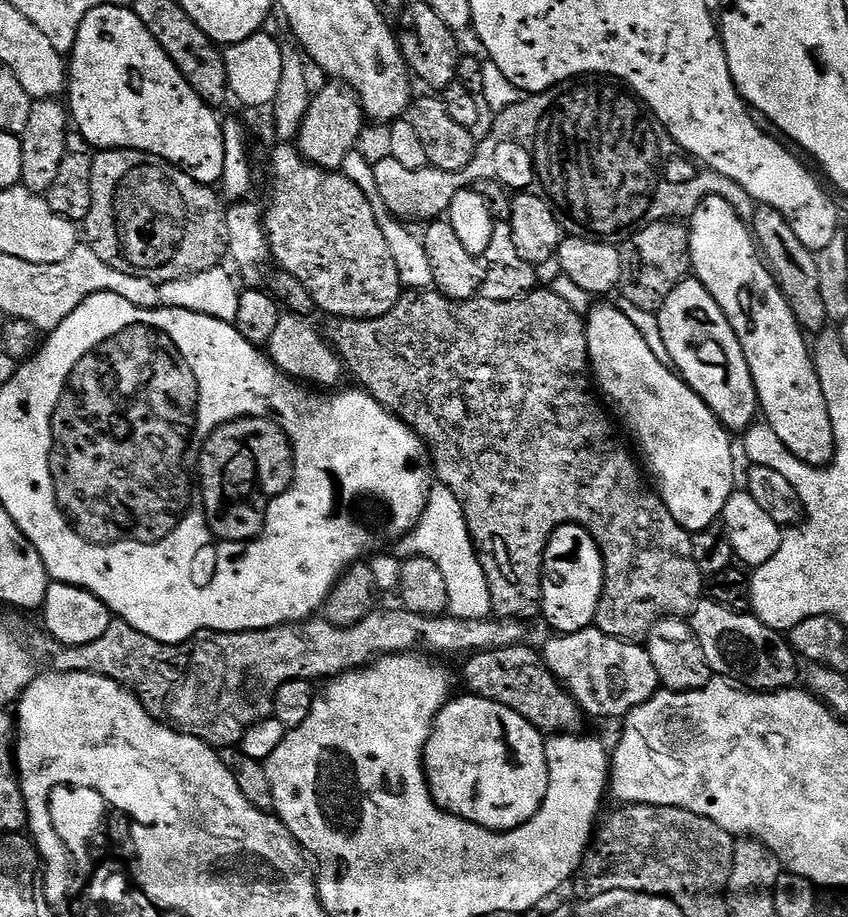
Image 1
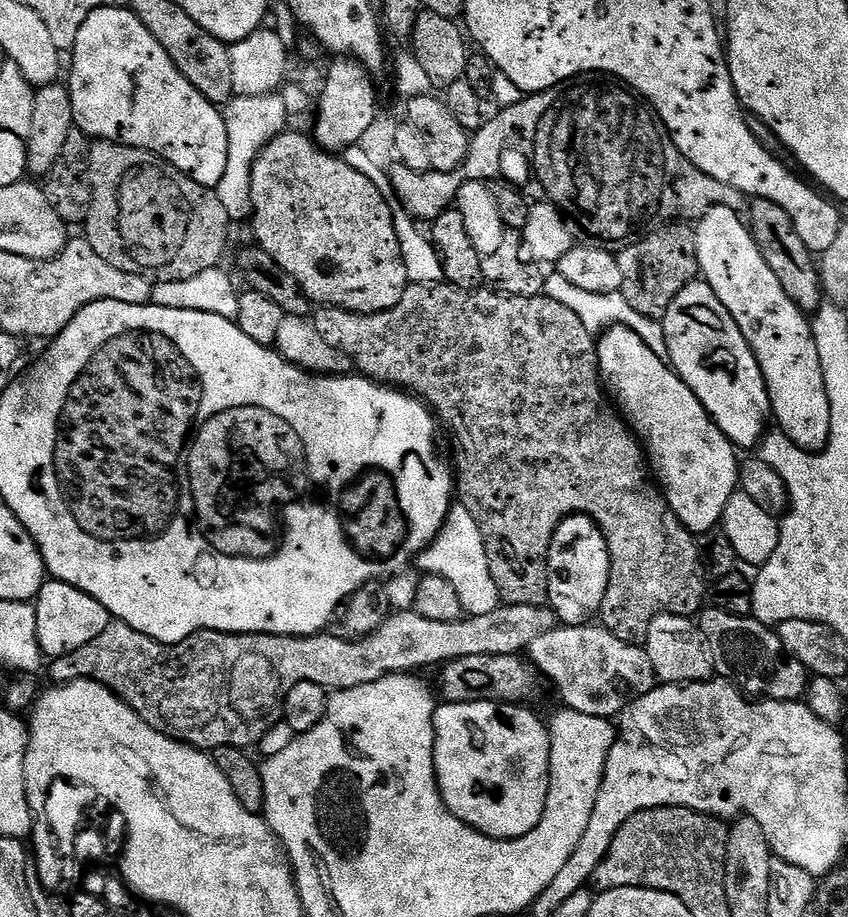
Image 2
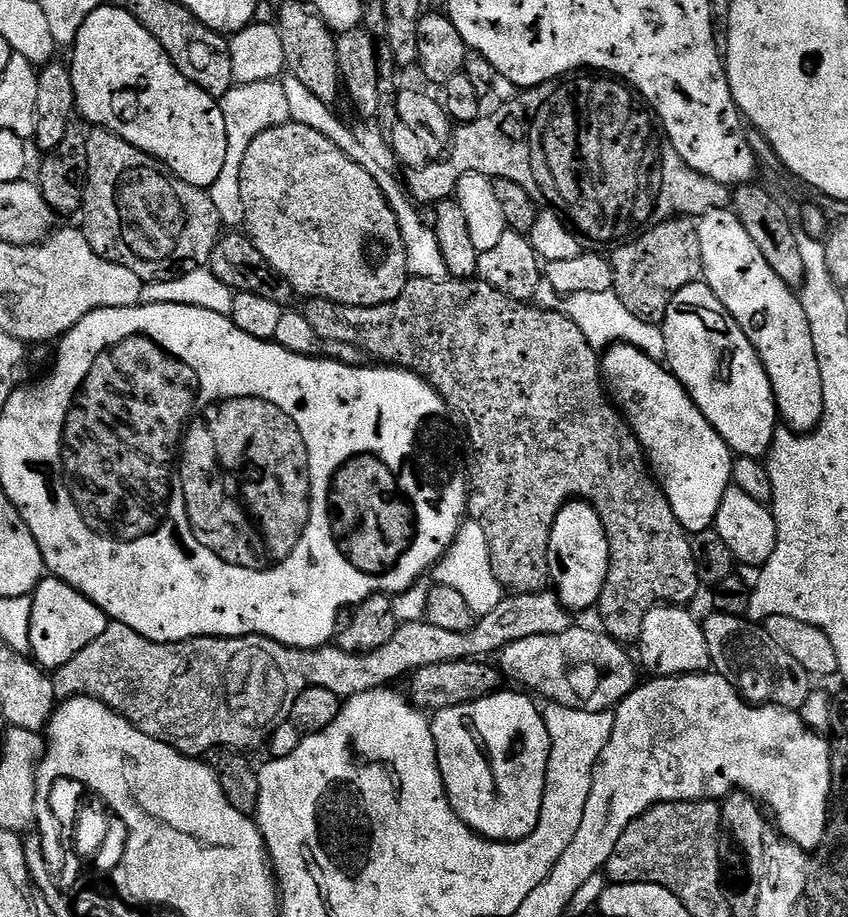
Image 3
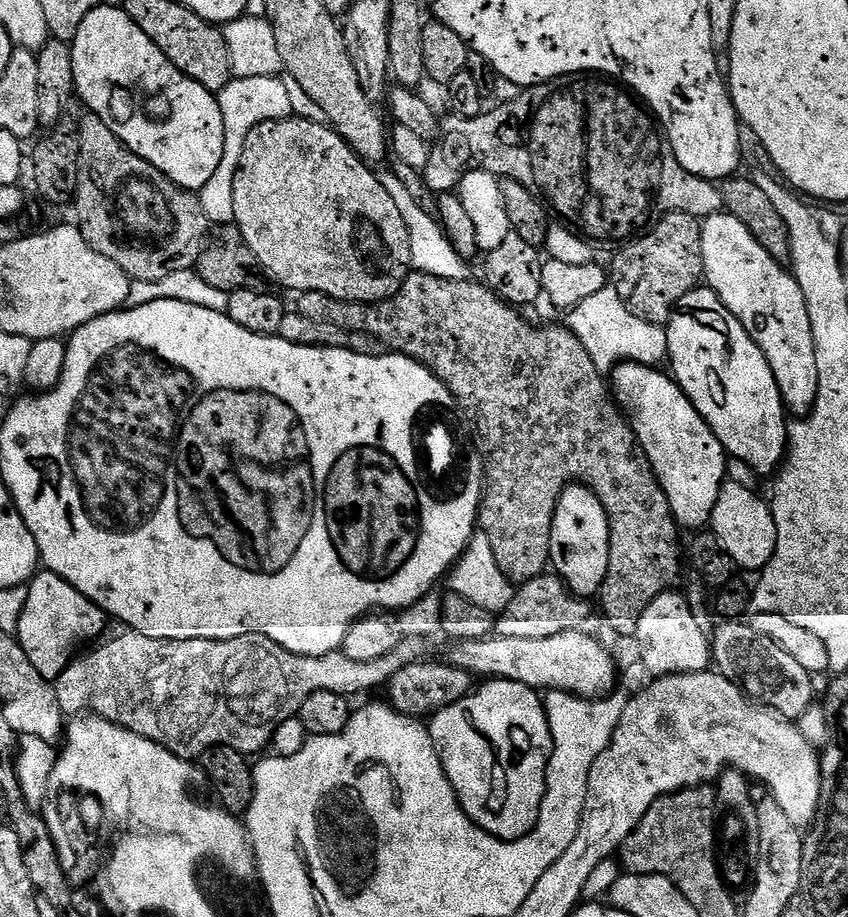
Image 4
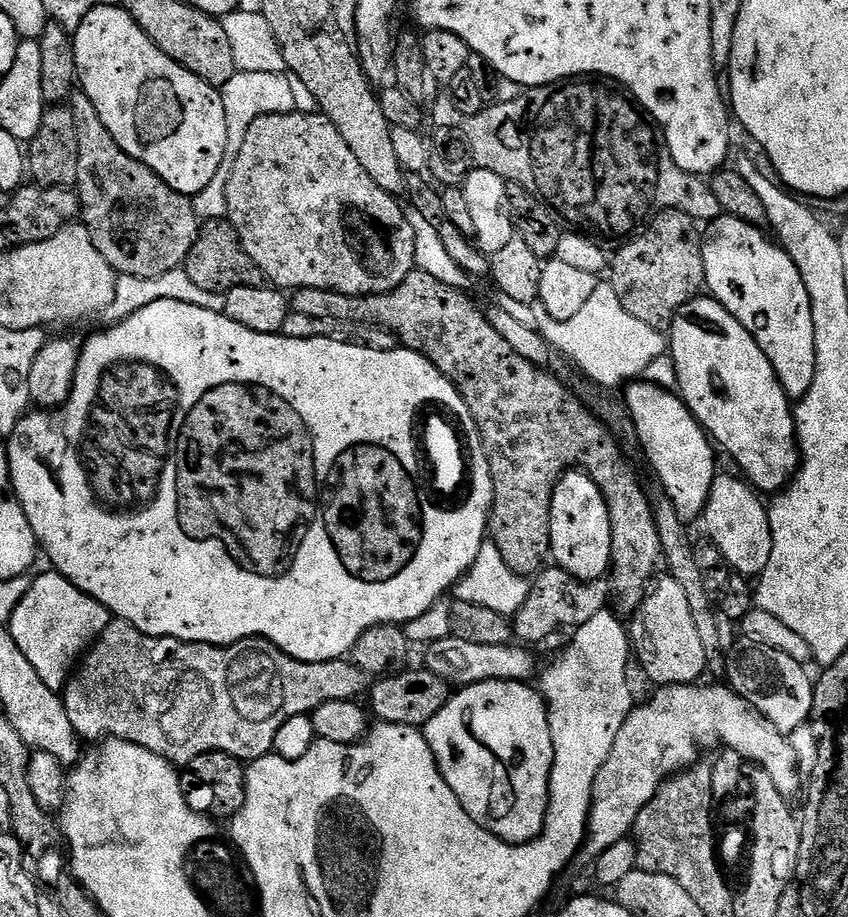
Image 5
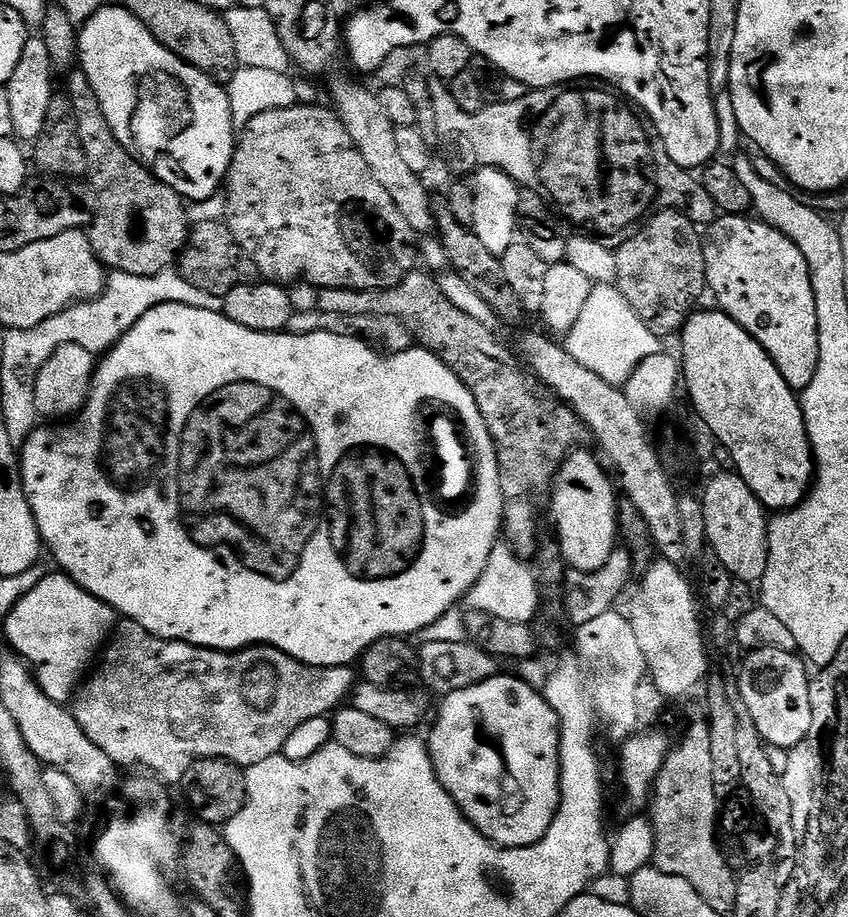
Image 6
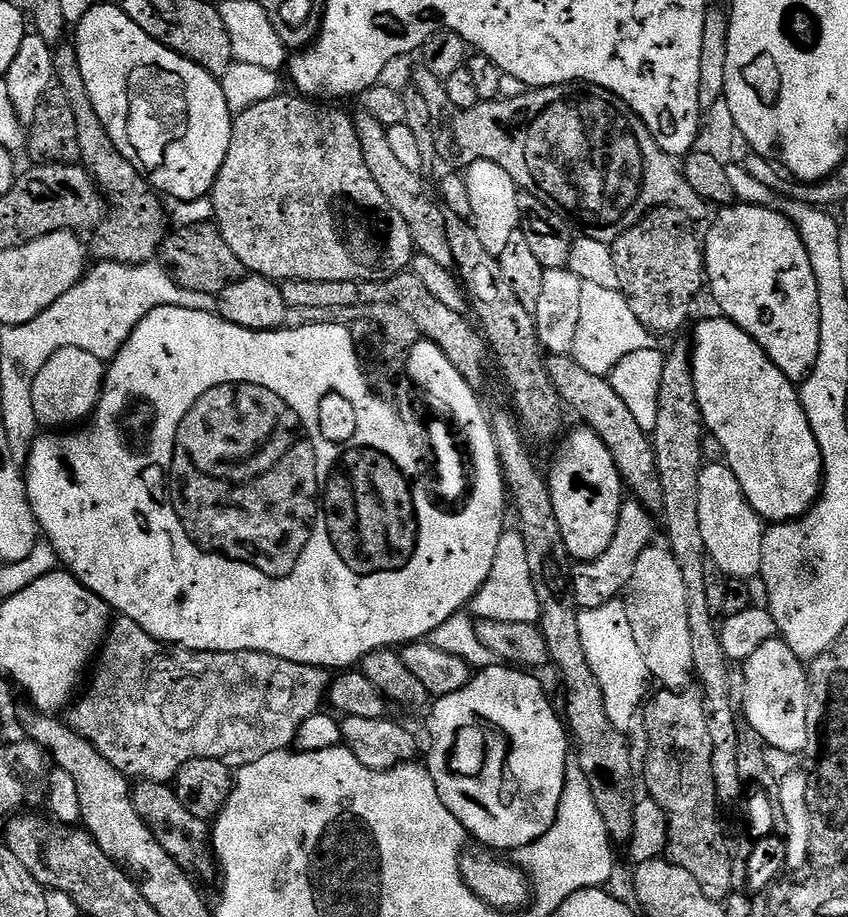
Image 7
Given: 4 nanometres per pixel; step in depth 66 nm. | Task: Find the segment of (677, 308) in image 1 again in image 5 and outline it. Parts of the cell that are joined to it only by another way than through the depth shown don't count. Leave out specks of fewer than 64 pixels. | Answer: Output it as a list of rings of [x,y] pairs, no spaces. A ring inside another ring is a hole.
[[[701,294],[695,300],[686,302],[686,306],[682,306],[682,310],[678,310],[673,318],[670,325],[670,355],[676,367],[676,388],[680,399],[709,437],[738,462],[743,479],[760,494],[783,492],[800,467],[796,418],[793,405],[774,374],[774,366],[770,366],[766,354],[762,354],[758,342],[754,342],[751,334],[711,295]]]

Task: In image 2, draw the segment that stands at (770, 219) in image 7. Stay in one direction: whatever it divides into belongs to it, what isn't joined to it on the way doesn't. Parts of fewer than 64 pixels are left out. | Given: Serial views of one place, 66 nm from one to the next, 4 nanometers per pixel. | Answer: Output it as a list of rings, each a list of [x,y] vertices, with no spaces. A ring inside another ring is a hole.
[[[711,208],[706,215],[700,217],[698,223],[695,225],[695,230],[696,241],[698,242],[698,262],[700,263],[699,275],[702,277],[703,283],[712,287],[714,294],[718,294],[718,302],[722,302],[722,306],[726,306],[726,310],[730,310],[730,318],[734,318],[734,322],[738,322],[738,330],[742,330],[742,334],[746,338],[746,342],[750,346],[750,350],[754,354],[758,366],[762,370],[762,378],[768,387],[770,412],[774,417],[775,423],[776,420],[780,423],[777,424],[779,431],[787,434],[798,447],[805,448],[807,452],[820,451],[820,449],[826,447],[830,438],[830,402],[826,394],[826,382],[822,374],[822,362],[818,362],[818,346],[812,337],[812,325],[809,317],[801,312],[797,304],[790,302],[786,290],[782,290],[782,286],[778,283],[778,278],[774,278],[774,270],[770,270],[770,266],[766,266],[766,262],[754,242],[752,233],[748,230],[747,223],[742,219],[741,213],[729,208]]]

